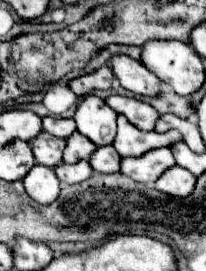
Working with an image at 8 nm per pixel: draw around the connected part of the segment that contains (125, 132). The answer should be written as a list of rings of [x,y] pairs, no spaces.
[[[123,115],[117,117],[117,137],[113,147],[121,157],[141,157],[151,149],[159,147],[171,147],[173,143],[181,141],[179,131],[167,131],[167,133],[157,133],[157,131],[141,131],[133,127]]]

